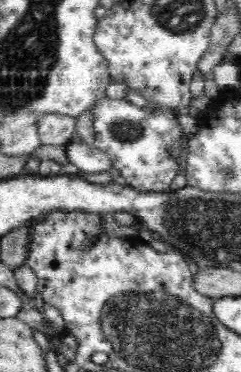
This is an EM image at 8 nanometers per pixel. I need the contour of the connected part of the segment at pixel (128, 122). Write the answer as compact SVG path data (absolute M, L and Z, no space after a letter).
M110 97L100 100L92 111L96 132L94 146L109 157L112 166L124 178L124 184L142 192L170 191L170 184L180 170L180 160L176 160L173 151L175 145L185 138L175 111L150 111L139 108L126 98Z

